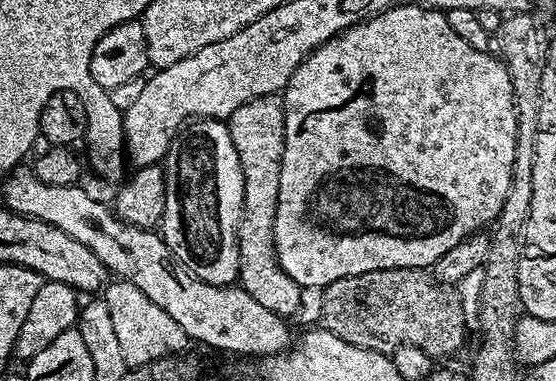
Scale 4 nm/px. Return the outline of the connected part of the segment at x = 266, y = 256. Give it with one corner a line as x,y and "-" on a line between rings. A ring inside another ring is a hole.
280,93
252,98
229,114
227,125
231,144
235,144
235,152
239,156
243,172
241,225
237,228
237,282
247,292
247,296
263,304
267,312
282,316
296,315
301,307
303,288
295,280
291,280
287,272
283,272
275,252
275,236
272,229
269,229
272,227
279,200
279,172
285,147
285,99
-
261,226
265,226
265,230
261,230

